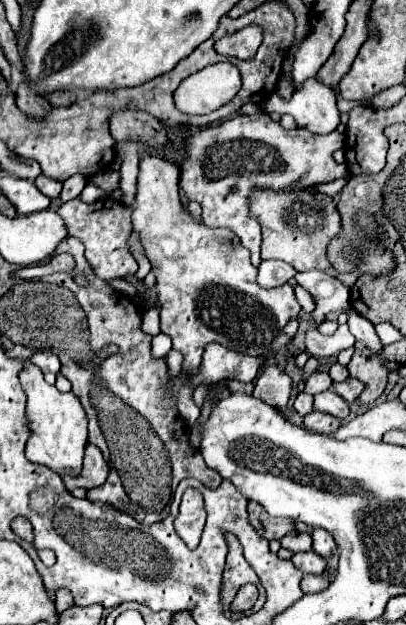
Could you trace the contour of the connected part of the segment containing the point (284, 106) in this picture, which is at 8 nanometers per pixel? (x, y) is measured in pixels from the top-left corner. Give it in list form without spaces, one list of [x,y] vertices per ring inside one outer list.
[[[316,77],[304,81],[289,101],[279,99],[276,93],[272,93],[260,106],[266,113],[292,115],[298,127],[304,127],[316,135],[328,135],[340,125],[336,93],[328,87],[322,87]]]

